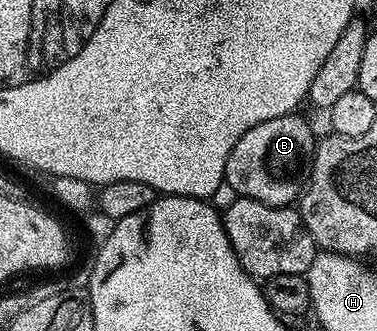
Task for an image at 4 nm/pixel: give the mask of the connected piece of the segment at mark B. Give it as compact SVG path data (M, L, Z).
M289 114L270 118L266 122L258 122L258 126L246 130L246 134L238 138L234 150L230 150L230 158L224 171L224 184L232 187L237 197L245 196L275 208L291 205L302 191L302 185L306 180L306 169L315 153L317 139L317 133L312 133L311 126L300 117L300 114Z

